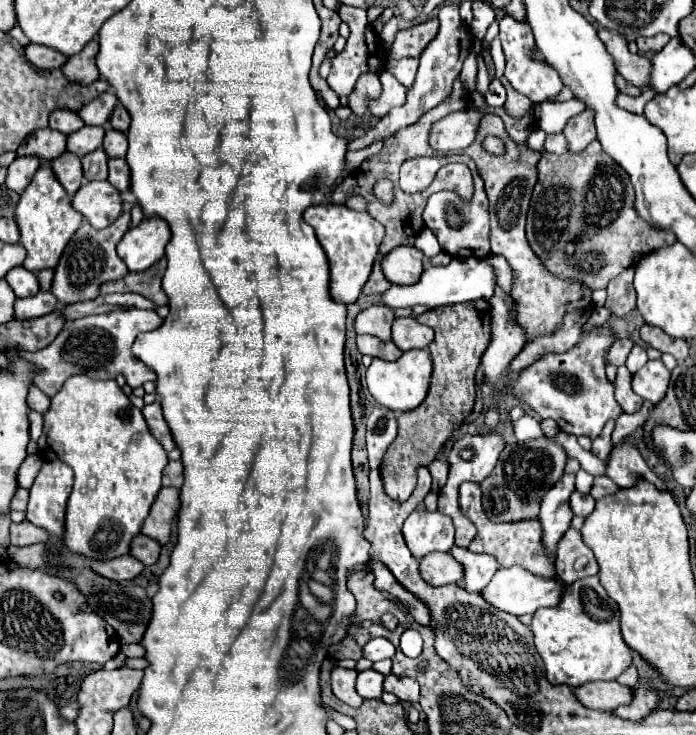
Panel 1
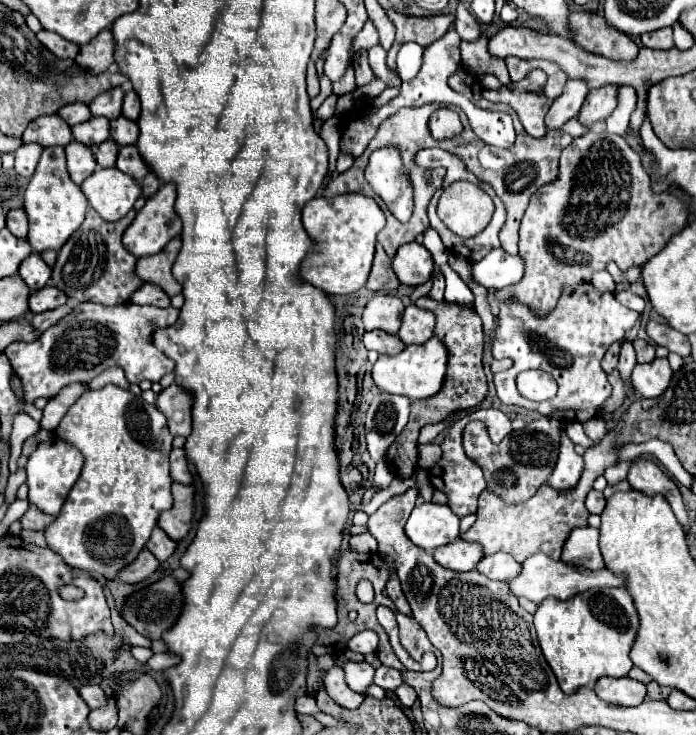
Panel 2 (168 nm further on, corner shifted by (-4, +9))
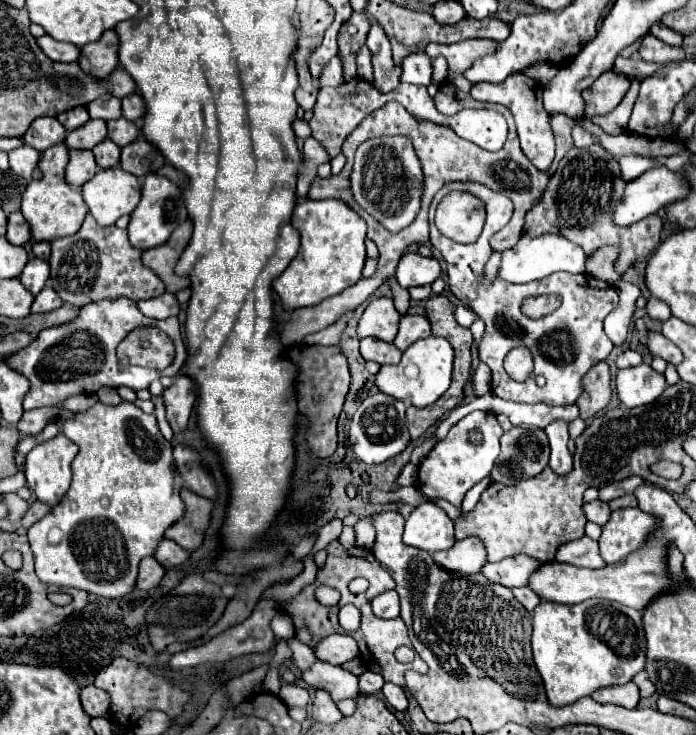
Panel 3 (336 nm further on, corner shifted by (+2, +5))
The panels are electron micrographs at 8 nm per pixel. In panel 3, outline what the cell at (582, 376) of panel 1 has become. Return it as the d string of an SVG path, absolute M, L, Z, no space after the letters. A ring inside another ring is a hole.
M447 183L433 199L429 209L429 225L431 225L431 243L441 251L443 259L447 261L447 275L449 275L449 289L451 293L469 309L473 309L485 321L485 335L479 345L479 359L489 365L493 383L491 391L501 399L517 401L517 403L545 403L545 405L569 405L575 403L577 397L583 393L581 379L583 375L599 361L607 359L613 349L611 339L603 331L603 319L617 307L617 291L611 283L597 281L591 275L571 275L571 273L553 273L541 281L513 285L505 281L493 281L489 287L483 283L483 269L489 261L493 249L489 247L489 233L481 233L481 237L471 245L455 243L443 237L435 223L435 207L443 195L455 189L473 189L473 183ZM559 293L563 297L561 307L555 309L551 315L541 319L531 319L521 313L521 301L529 295L549 295ZM527 345L535 359L535 369L531 377L525 381L513 381L507 377L503 369L505 355L517 347ZM535 375L543 375L547 379L547 387L541 389L535 385Z

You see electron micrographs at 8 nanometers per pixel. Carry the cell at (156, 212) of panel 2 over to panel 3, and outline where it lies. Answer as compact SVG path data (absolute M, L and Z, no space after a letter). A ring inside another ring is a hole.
M149 173L143 181L143 197L141 197L137 209L131 213L131 221L127 227L129 241L133 247L147 251L151 247L165 243L169 239L169 235L173 233L173 229L179 223L183 223L185 219L187 219L187 211L185 211L183 191L167 177L157 175L157 173Z

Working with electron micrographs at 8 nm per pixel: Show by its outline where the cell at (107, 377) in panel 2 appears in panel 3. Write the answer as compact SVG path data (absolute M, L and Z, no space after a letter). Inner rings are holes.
M99 389L95 393L97 401L101 401L103 405L119 405L121 403L121 397L117 393L117 389Z

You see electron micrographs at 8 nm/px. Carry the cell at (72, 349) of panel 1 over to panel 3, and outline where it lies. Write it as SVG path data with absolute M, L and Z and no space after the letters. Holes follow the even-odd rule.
M105 299L105 301L97 301L81 307L79 315L73 321L41 331L29 347L9 357L7 365L29 379L31 389L23 401L23 409L31 411L35 407L61 407L67 397L79 395L79 393L95 393L101 387L117 389L121 385L127 385L135 391L149 389L149 383L153 379L159 379L161 375L167 375L167 377L177 375L185 359L187 359L187 351L181 339L179 321L175 317L169 317L163 321L149 319L139 311L137 303L131 299ZM139 327L157 327L165 331L175 343L175 351L177 351L175 361L167 369L163 369L163 373L157 369L145 369L135 365L123 371L119 369L115 349L133 329L139 329Z

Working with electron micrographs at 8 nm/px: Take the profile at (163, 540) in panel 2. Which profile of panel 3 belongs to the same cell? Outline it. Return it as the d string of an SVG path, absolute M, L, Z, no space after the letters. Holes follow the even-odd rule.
M163 539L157 547L157 553L155 553L155 559L167 569L183 565L189 557L191 557L191 553L187 553L185 549L181 549L177 543L173 543L169 539Z

